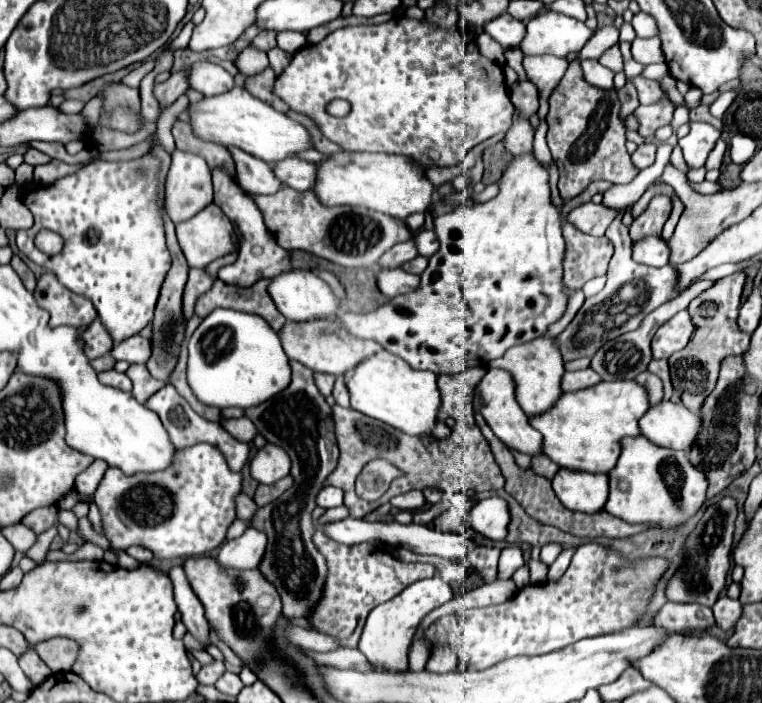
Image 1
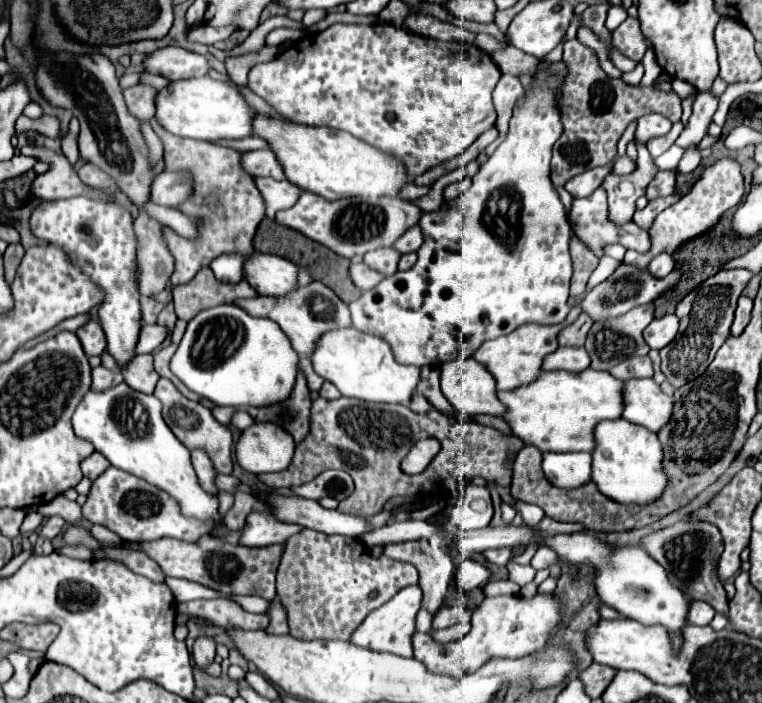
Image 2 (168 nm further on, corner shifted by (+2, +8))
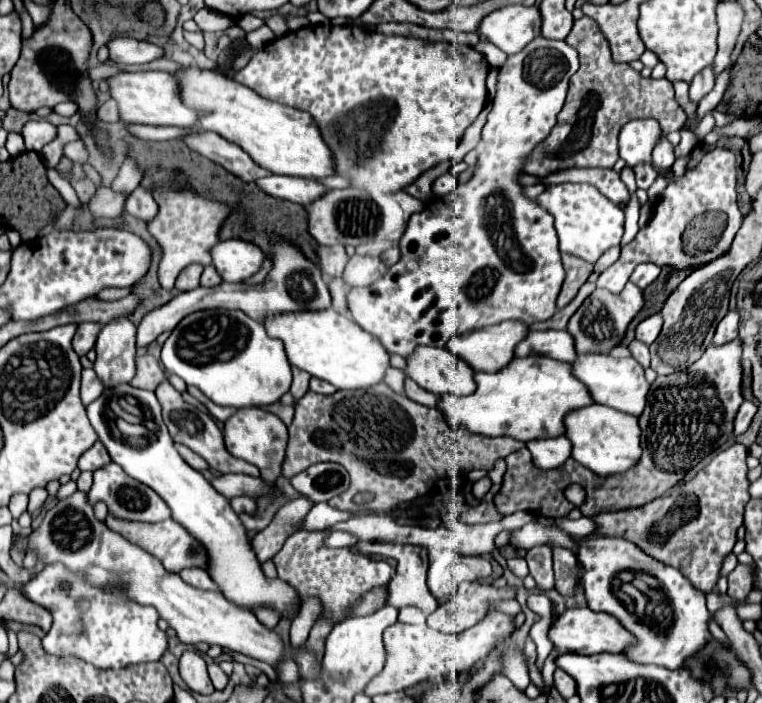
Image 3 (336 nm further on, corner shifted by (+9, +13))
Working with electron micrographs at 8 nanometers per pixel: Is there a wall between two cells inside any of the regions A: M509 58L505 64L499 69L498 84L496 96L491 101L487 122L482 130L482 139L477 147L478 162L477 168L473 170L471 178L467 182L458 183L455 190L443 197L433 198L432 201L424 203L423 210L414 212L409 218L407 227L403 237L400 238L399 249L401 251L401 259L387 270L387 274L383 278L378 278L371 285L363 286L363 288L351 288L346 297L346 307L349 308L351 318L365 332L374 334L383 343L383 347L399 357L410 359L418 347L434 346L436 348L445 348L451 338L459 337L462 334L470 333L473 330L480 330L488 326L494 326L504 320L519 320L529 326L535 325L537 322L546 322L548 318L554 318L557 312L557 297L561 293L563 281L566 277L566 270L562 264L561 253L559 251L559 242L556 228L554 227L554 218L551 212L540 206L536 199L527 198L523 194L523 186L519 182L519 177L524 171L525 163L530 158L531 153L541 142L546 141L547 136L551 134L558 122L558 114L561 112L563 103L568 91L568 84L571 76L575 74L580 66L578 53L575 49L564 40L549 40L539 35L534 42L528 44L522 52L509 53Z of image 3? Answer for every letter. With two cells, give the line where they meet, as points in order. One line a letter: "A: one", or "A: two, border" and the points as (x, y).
A: one

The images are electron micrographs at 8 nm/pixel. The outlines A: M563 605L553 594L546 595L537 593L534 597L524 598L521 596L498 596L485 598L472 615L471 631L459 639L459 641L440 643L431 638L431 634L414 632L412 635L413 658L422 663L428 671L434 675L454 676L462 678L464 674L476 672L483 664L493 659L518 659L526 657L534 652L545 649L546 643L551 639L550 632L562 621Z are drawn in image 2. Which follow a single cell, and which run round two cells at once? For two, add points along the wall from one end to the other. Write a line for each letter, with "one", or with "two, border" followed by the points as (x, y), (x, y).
A: one

